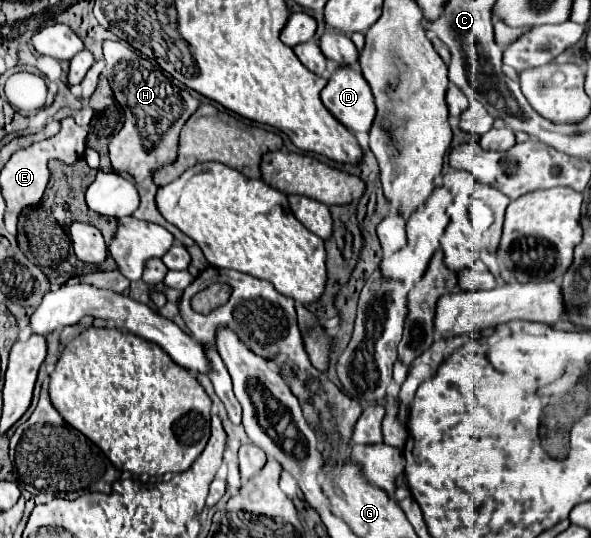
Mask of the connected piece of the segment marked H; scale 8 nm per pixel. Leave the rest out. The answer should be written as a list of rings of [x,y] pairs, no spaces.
[[[105,40],[103,42],[103,60],[105,60],[105,78],[109,80],[113,94],[117,102],[123,108],[125,124],[123,128],[113,136],[109,142],[111,152],[111,166],[113,170],[127,178],[139,192],[141,204],[139,210],[133,214],[139,220],[161,224],[163,228],[171,230],[173,236],[185,244],[193,246],[195,242],[185,236],[179,228],[169,224],[155,206],[155,192],[157,186],[153,182],[153,174],[177,160],[177,148],[179,148],[179,132],[181,126],[189,120],[189,116],[201,106],[201,100],[197,100],[187,86],[183,86],[179,80],[169,76],[155,60],[141,58],[137,52],[127,48],[121,42]]]

